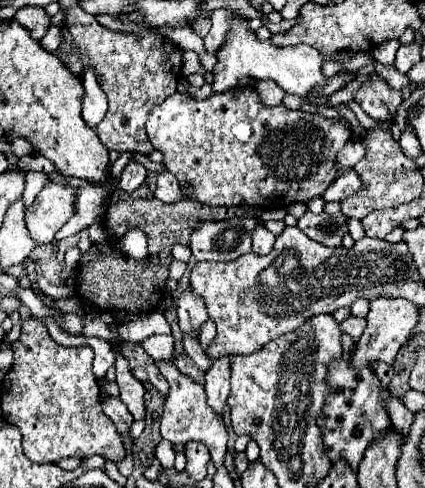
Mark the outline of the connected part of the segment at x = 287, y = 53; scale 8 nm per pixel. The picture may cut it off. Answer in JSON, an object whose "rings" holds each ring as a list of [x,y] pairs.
{"rings":[[[233,18],[231,28],[227,30],[227,38],[221,44],[217,52],[217,64],[213,68],[213,92],[231,90],[237,86],[237,82],[245,76],[255,80],[275,80],[285,92],[307,96],[311,88],[321,86],[325,82],[325,76],[321,74],[321,52],[317,52],[313,46],[273,46],[271,40],[261,40],[249,30],[245,20]]]}

